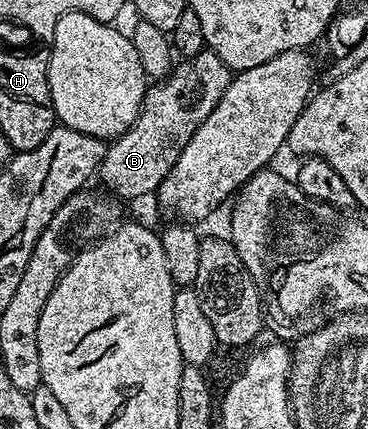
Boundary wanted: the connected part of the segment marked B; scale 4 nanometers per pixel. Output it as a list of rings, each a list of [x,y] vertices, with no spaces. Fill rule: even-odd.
[[[205,48],[195,57],[179,60],[171,68],[169,77],[155,80],[146,90],[136,123],[132,123],[127,133],[109,142],[102,164],[98,166],[96,177],[106,184],[105,192],[118,199],[134,201],[157,191],[168,171],[176,167],[180,151],[188,147],[188,139],[192,139],[197,128],[220,103],[231,78],[232,71],[224,59]]]

